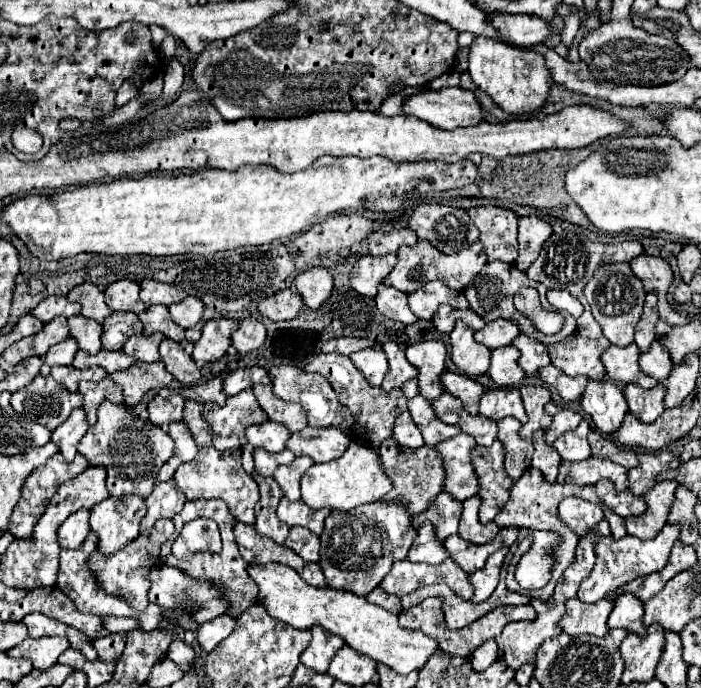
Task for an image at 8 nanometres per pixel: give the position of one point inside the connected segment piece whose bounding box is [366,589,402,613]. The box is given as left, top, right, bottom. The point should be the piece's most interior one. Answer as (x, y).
(377, 597)

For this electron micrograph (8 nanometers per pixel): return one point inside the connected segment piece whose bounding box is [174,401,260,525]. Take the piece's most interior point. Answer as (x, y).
(212, 474)

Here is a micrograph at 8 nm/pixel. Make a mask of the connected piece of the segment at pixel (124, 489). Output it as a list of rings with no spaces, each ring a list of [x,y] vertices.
[[[104,401],[98,409],[98,423],[92,425],[82,441],[78,451],[88,459],[90,465],[102,465],[108,471],[108,491],[114,497],[122,495],[142,495],[148,497],[156,485],[158,469],[172,457],[174,441],[158,425],[142,421],[138,415],[130,413],[126,405],[114,405]]]

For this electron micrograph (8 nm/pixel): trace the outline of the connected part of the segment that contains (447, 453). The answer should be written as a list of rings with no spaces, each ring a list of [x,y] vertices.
[[[460,433],[438,445],[446,469],[444,491],[452,493],[458,501],[464,501],[478,493],[478,477],[470,459],[470,451],[474,447],[476,447],[474,437],[466,433]]]

